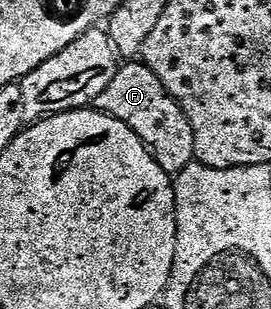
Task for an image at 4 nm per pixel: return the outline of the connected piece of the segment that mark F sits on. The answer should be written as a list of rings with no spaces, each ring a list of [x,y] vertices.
[[[144,61],[122,62],[115,77],[111,77],[107,89],[95,97],[92,106],[130,127],[143,141],[151,157],[155,157],[159,169],[171,177],[177,176],[180,171],[187,169],[189,163],[194,162],[195,137],[191,133],[191,125],[175,97],[167,93],[163,81],[155,77],[155,73]]]

